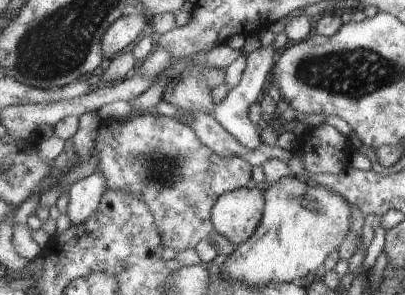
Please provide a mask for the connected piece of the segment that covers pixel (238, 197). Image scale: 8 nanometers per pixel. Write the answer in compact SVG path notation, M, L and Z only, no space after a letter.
M264 186L241 188L219 199L213 208L212 222L224 238L240 246L259 230L266 205Z

